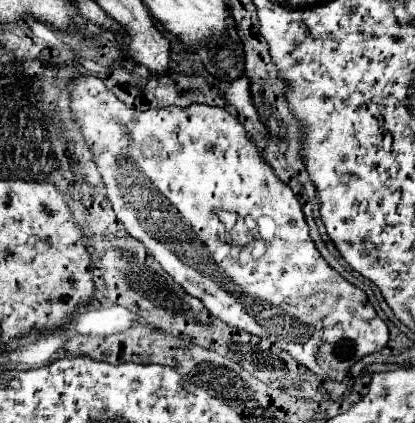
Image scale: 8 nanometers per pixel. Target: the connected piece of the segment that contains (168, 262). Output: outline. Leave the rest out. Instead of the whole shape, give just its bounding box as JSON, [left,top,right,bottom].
[68,74,388,380]

